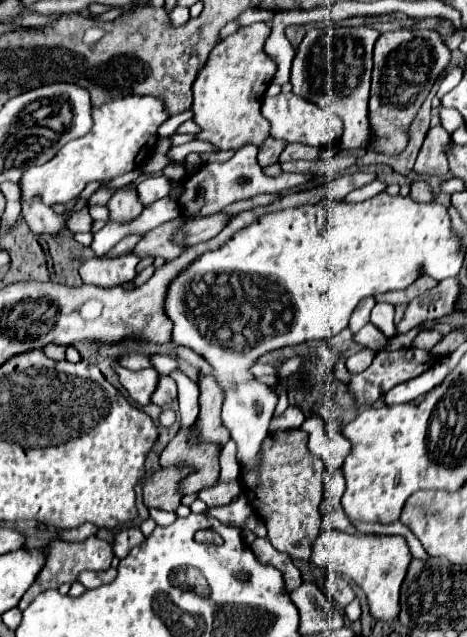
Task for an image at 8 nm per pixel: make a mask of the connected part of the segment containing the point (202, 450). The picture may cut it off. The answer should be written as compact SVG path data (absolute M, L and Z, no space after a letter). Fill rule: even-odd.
M191 429L177 433L173 437L173 441L161 453L161 465L165 465L165 467L173 467L173 465L189 465L191 467L191 473L179 483L181 495L195 495L199 489L215 485L215 481L219 477L219 451L221 451L219 445L211 445L211 443L209 445L189 445L189 433L191 433Z

